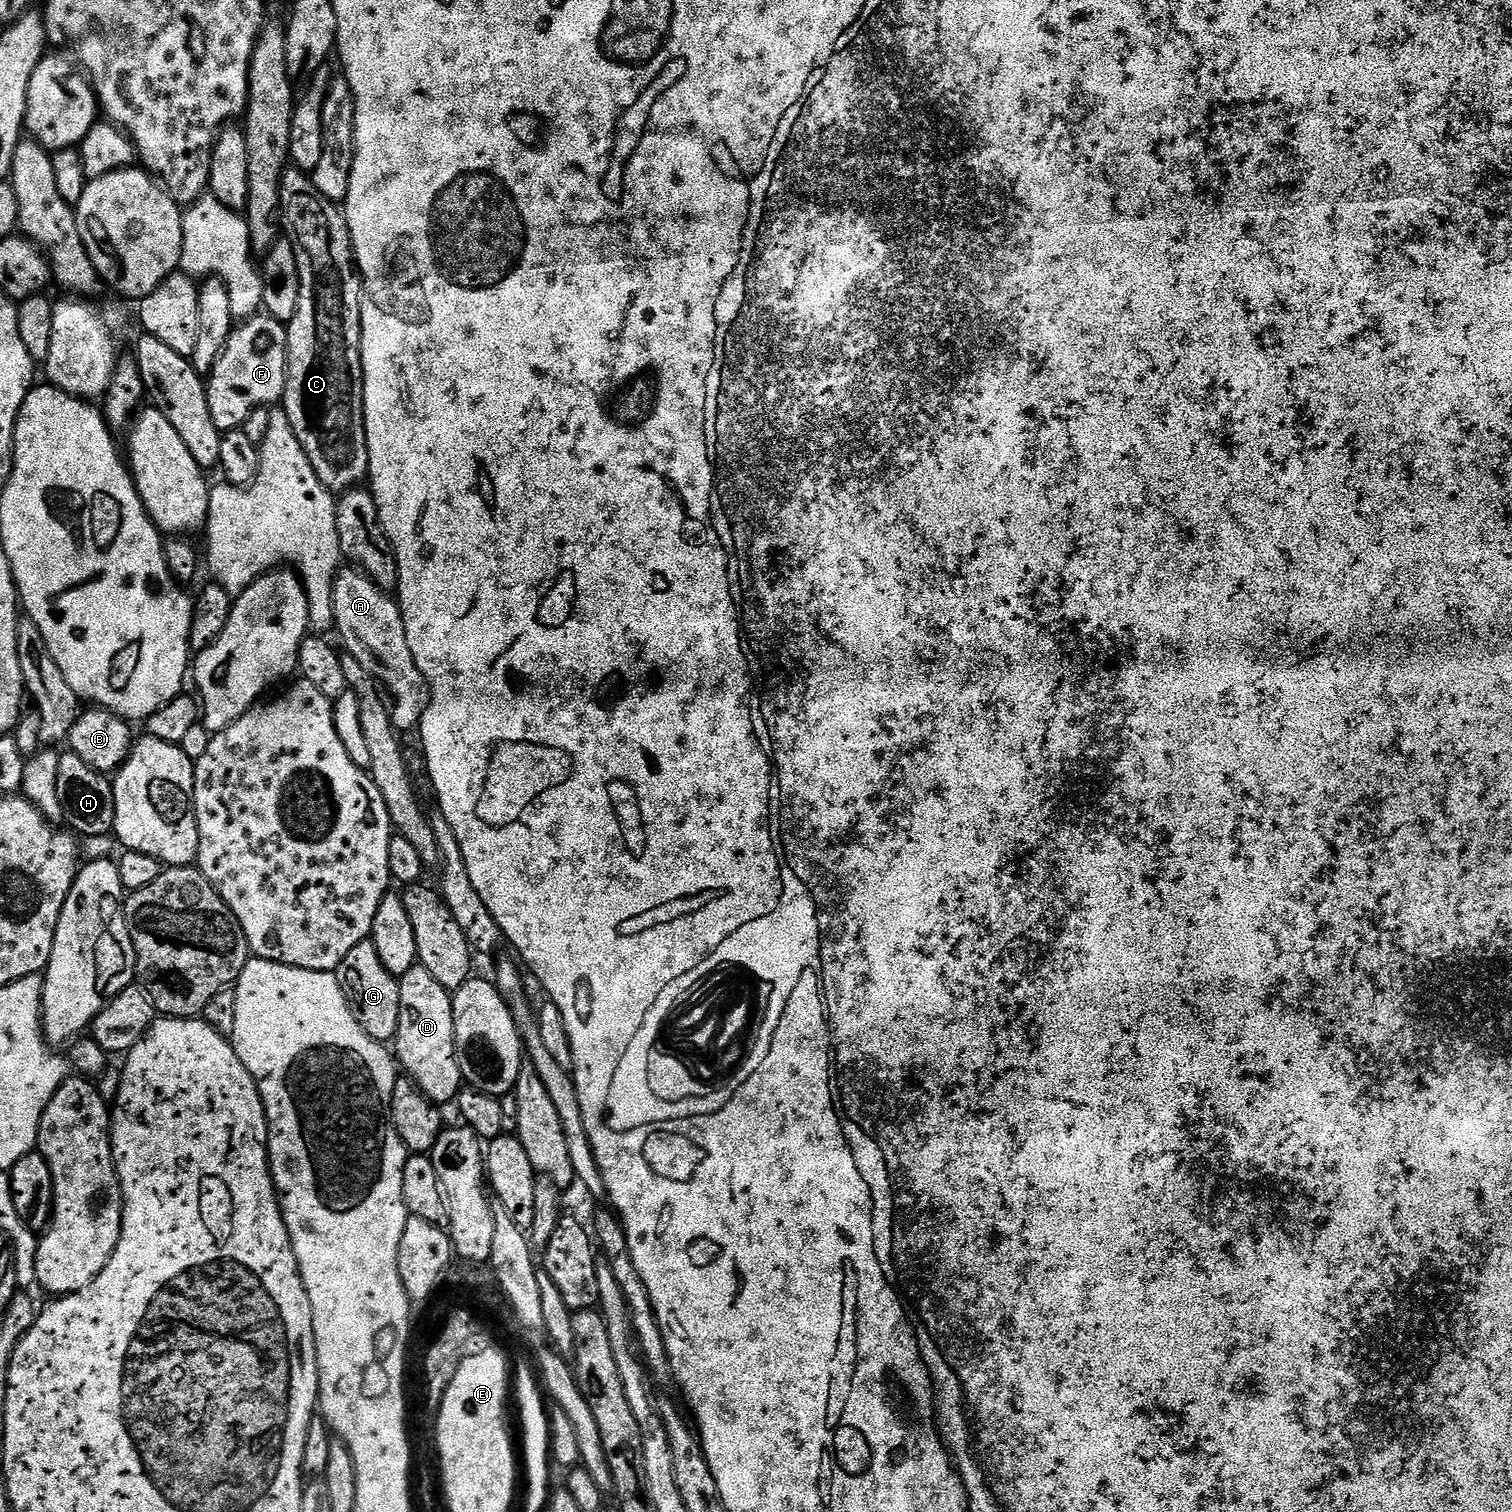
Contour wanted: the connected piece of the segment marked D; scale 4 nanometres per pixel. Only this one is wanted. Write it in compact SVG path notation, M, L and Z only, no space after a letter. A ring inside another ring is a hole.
M419 966L399 977L400 1013L394 1041L394 1056L407 1079L414 1081L420 1093L437 1106L457 1099L464 1079L456 1057L456 1031L452 1013L452 992Z

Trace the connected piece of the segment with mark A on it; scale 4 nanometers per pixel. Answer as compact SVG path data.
M352 566L345 567L337 572L334 582L334 628L340 631L346 652L382 685L383 691L390 697L392 721L397 733L415 733L428 709L428 685L414 662L414 654L410 654L400 605L388 596L391 595L379 588L367 574Z

